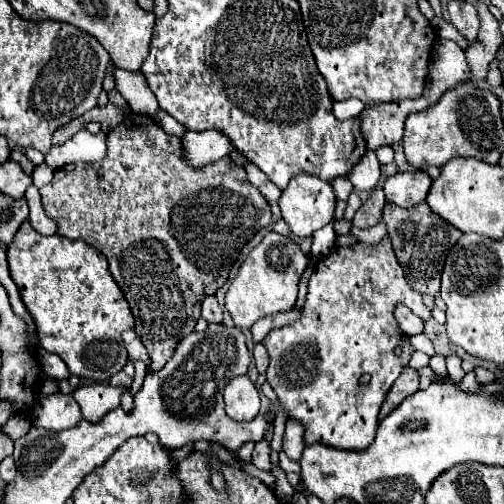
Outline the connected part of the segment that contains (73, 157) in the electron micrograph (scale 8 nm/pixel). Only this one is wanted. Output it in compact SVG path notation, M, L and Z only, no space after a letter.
M87 129L79 131L77 135L73 135L69 141L65 141L59 147L51 147L49 153L45 155L45 163L51 169L59 169L67 163L93 163L97 159L103 159L103 155L107 155L107 145L105 145L105 133L89 133Z

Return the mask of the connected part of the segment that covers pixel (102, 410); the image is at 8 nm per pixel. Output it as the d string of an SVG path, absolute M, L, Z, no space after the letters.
M87 385L73 391L73 399L79 403L83 419L99 421L105 413L119 407L119 397L125 389L113 385Z

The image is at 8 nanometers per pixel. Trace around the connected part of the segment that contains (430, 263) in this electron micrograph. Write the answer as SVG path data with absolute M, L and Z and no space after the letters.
M387 203L381 221L387 225L387 235L393 243L393 251L407 275L407 283L411 285L411 289L419 291L421 295L439 297L439 281L441 281L445 257L463 233L453 225L449 225L445 219L441 219L437 213L433 213L427 203L419 203L411 209L403 209L393 203Z

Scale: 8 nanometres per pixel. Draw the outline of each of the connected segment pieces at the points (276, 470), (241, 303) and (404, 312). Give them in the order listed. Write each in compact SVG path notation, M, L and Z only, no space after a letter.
M273 465L271 467L271 473L275 477L275 495L277 499L285 499L285 497L291 497L295 493L295 489L289 485L287 477L285 477L285 471L279 467L279 465Z
M269 231L263 241L247 255L225 295L225 307L237 327L251 327L265 315L291 311L297 303L297 285L307 267L307 255L289 239Z
M403 305L395 307L395 319L399 323L399 329L409 337L423 331L423 319L419 319L411 309L407 309Z

